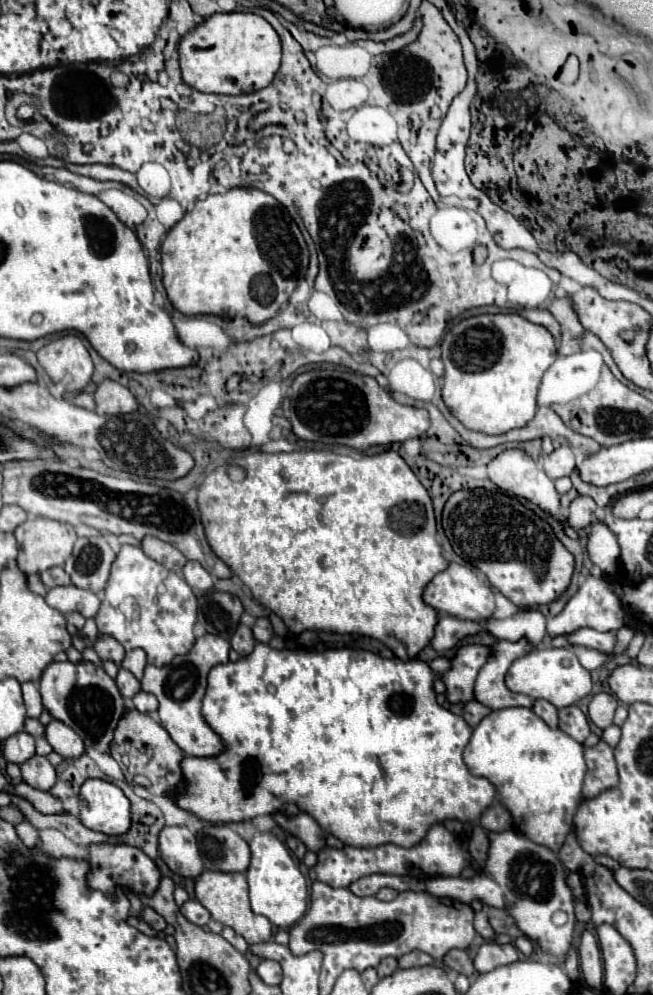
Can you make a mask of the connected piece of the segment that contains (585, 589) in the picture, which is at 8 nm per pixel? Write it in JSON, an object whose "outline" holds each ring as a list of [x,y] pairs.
{"outline":[[[589,575],[587,581],[581,585],[581,591],[577,591],[575,597],[569,599],[565,609],[559,615],[547,619],[547,635],[549,637],[571,635],[573,631],[577,631],[581,627],[591,627],[591,629],[597,629],[597,631],[611,631],[611,629],[617,629],[615,621],[619,621],[619,627],[625,623],[625,611],[623,611],[621,599],[611,589],[607,577]]]}

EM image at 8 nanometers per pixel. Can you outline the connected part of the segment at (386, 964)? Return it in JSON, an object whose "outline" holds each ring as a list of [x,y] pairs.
{"outline":[[[395,957],[383,959],[383,961],[379,963],[379,967],[377,967],[379,977],[387,977],[387,975],[391,975],[393,971],[397,971],[397,959],[395,959]]]}

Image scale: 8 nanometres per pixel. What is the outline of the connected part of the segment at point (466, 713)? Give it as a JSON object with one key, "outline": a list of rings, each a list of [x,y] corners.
{"outline":[[[469,701],[467,705],[465,705],[465,709],[463,709],[463,717],[465,717],[465,721],[469,721],[469,725],[477,725],[483,717],[487,717],[491,713],[491,709],[489,707],[485,707],[485,705],[481,705],[479,701]]]}

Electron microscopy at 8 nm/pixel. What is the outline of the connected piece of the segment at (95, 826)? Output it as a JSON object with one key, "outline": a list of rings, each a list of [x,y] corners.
{"outline":[[[89,779],[85,781],[85,785],[81,785],[79,801],[81,801],[79,819],[85,827],[105,835],[125,835],[131,829],[131,803],[115,783],[103,779]]]}

